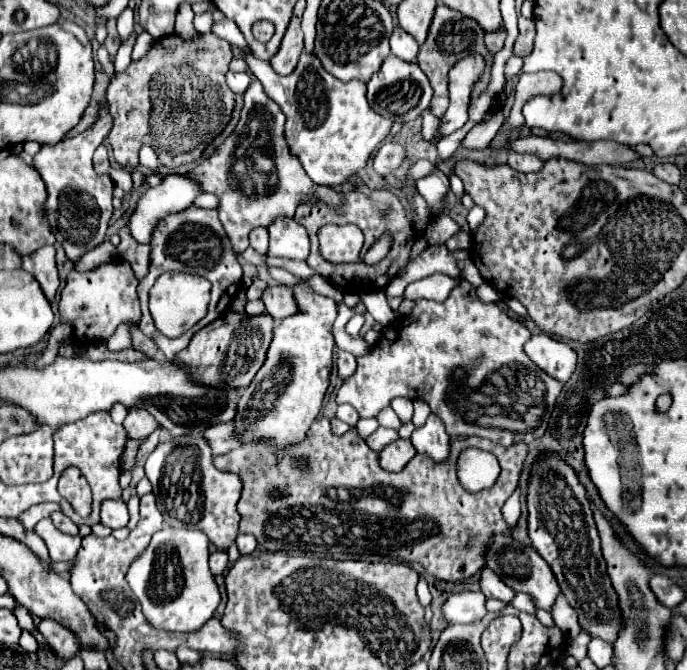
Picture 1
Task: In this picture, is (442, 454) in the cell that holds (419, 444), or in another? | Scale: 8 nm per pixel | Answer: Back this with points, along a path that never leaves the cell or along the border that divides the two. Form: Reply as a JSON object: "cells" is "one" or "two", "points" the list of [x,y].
{"cells":"one","points":[[431,448]]}

